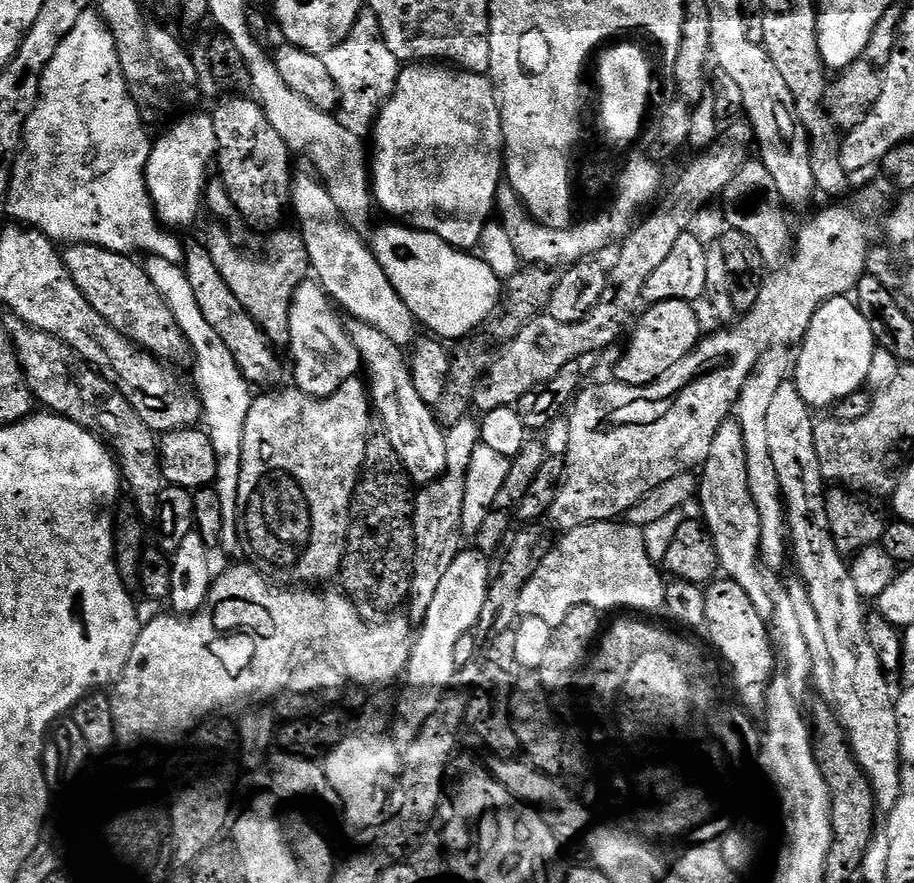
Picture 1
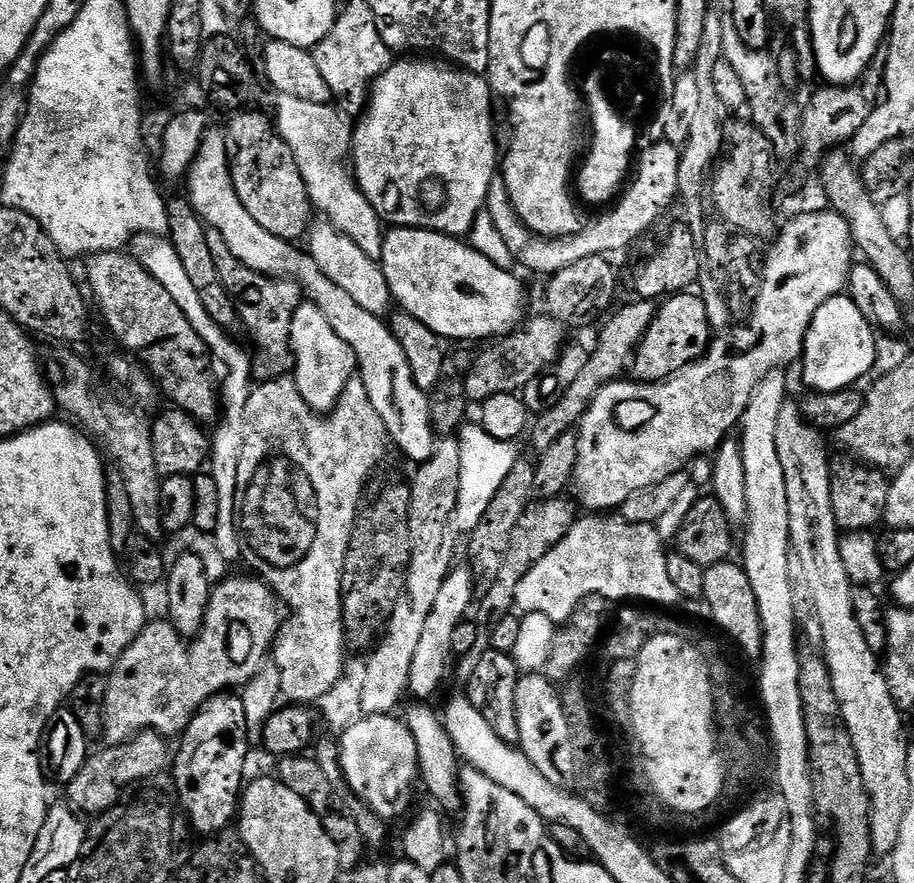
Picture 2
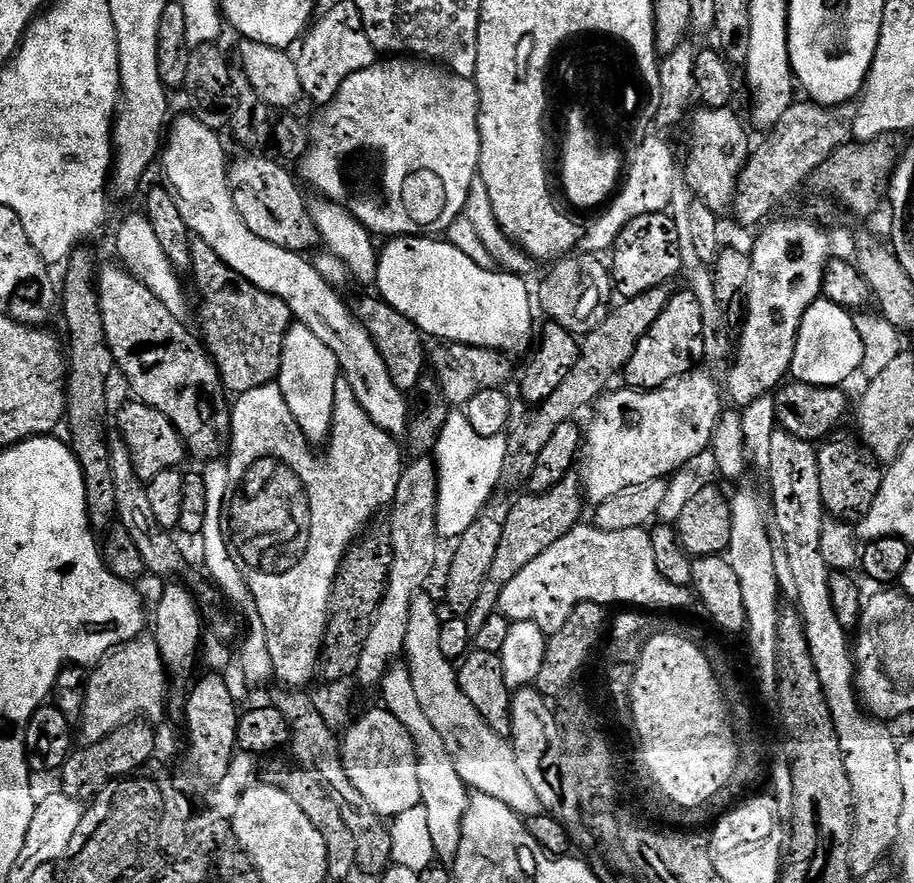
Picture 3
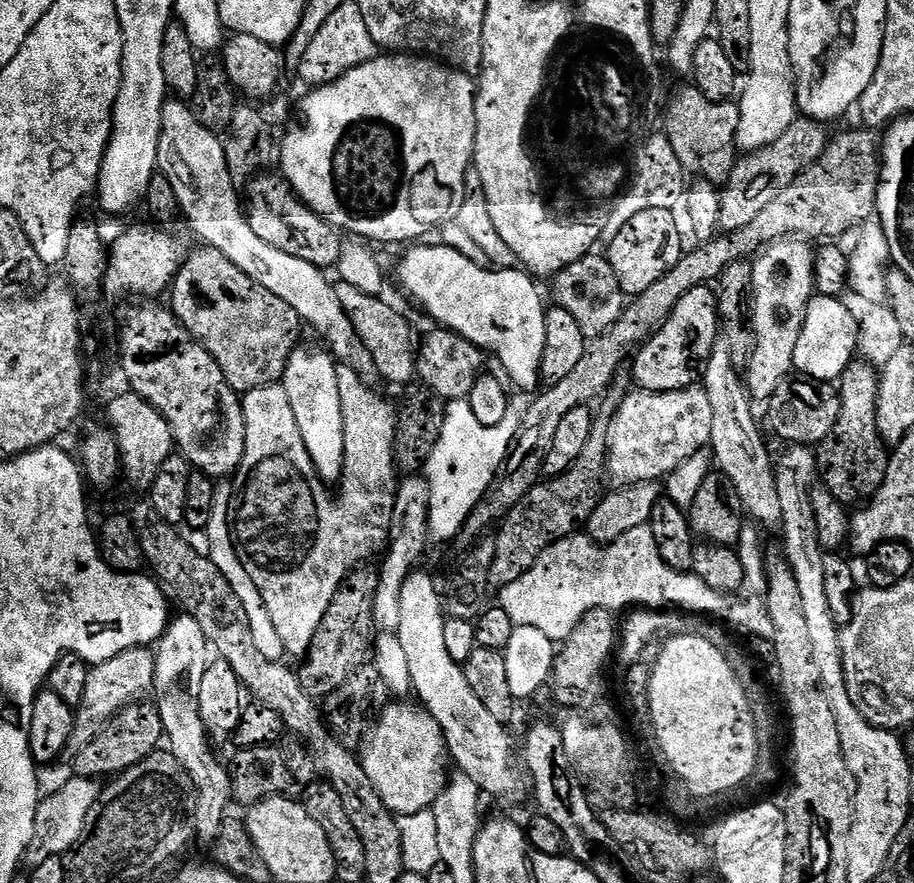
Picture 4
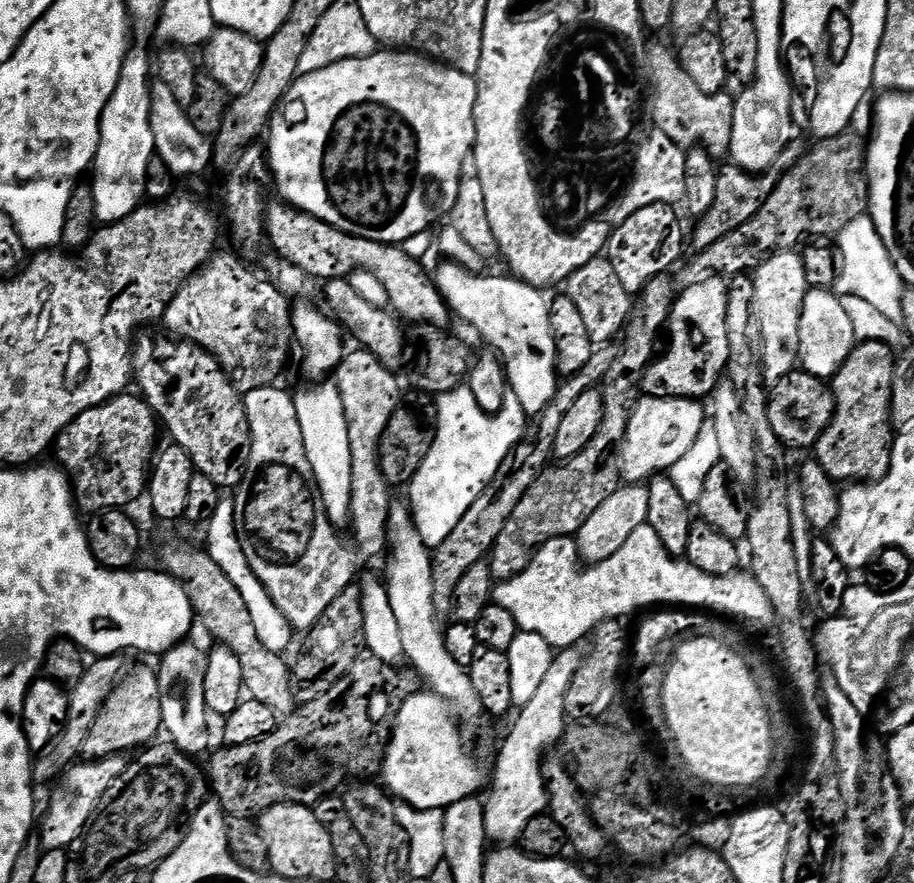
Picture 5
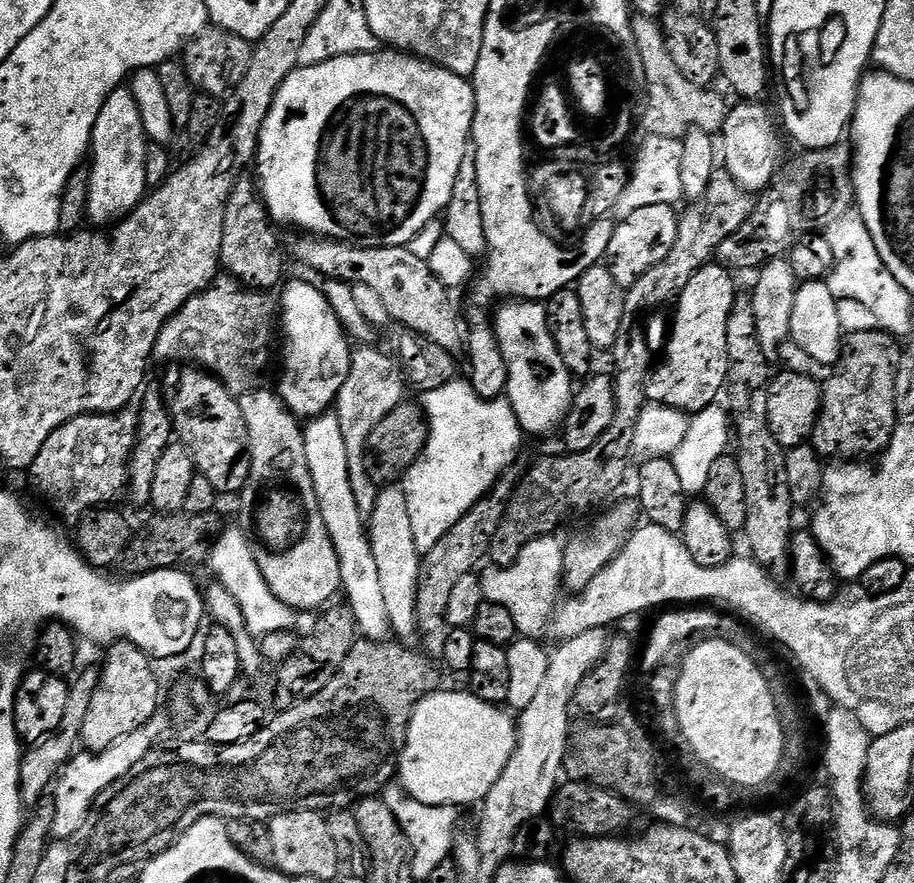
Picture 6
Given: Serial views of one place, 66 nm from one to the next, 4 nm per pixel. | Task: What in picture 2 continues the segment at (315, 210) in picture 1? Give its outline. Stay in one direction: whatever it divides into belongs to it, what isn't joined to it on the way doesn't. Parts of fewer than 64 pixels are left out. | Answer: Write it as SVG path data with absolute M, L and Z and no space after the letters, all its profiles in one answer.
M323 218L315 219L309 225L307 242L306 248L309 256L314 258L319 269L336 286L341 287L346 294L349 294L350 298L353 298L354 302L357 302L358 306L362 307L362 310L367 310L375 316L383 317L391 309L391 292L389 284L386 282L384 269L380 267L377 261L363 254L362 250L355 246L350 238L342 235L329 220Z

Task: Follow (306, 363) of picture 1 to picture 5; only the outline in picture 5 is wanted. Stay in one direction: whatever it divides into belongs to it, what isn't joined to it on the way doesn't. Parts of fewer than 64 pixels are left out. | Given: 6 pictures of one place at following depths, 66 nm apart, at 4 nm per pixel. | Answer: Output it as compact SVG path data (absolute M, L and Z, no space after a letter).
M335 383L316 384L305 392L296 392L298 426L302 426L302 442L306 446L306 458L310 458L310 470L314 470L314 482L322 498L322 506L337 526L351 521L351 482L354 480L350 430L343 412L342 394Z

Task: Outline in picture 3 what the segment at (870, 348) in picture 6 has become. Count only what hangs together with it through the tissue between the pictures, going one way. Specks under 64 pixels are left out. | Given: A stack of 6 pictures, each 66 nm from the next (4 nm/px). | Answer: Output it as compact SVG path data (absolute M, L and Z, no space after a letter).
M832 438L821 443L816 453L820 467L822 498L824 507L829 513L834 512L838 515L835 517L852 522L867 516L868 511L874 506L874 500L878 498L878 490L882 490L885 469L875 453L859 439L836 439Z

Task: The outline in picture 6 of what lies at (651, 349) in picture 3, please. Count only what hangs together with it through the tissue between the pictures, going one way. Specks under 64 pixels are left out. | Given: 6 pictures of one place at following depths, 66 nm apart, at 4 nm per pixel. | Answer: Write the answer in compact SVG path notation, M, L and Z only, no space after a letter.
M719 262L704 265L690 278L686 290L678 298L676 308L676 325L672 328L672 337L668 340L668 353L664 361L657 363L648 373L646 390L649 401L667 408L677 408L685 414L703 411L721 399L728 383L728 355L726 354L726 326L736 305L738 289L732 281L733 273Z

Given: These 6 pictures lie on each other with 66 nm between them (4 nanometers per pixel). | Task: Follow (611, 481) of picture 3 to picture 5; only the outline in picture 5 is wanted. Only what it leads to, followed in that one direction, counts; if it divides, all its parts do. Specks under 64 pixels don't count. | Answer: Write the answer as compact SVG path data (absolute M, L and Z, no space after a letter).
M644 396L637 399L630 414L624 443L620 446L620 475L629 484L647 482L654 476L667 473L670 468L694 445L699 431L706 421L706 408L699 400L679 400L678 398L658 398Z

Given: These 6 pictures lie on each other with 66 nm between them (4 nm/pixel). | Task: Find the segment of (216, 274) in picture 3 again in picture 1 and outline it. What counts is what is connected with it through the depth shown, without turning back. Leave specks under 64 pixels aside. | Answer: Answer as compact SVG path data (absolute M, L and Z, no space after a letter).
M212 223L216 224L205 230L202 243L214 266L218 266L218 274L226 278L226 286L234 290L234 298L238 298L238 302L246 306L246 314L250 314L250 318L258 322L258 326L268 335L273 345L287 345L294 290L310 272L303 234L295 227L277 227L277 232L268 240L268 256L251 256L232 241L231 234L220 225L223 223Z

